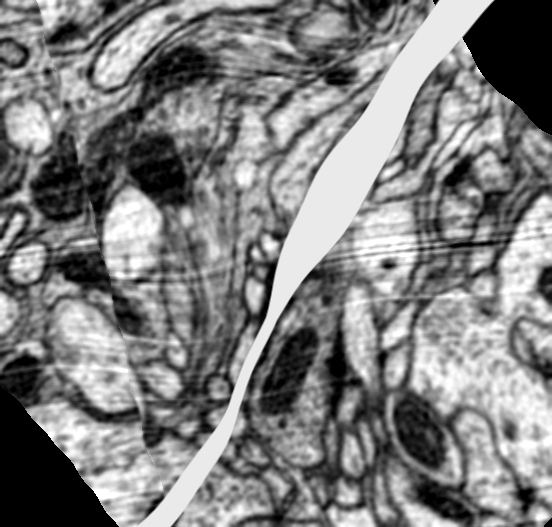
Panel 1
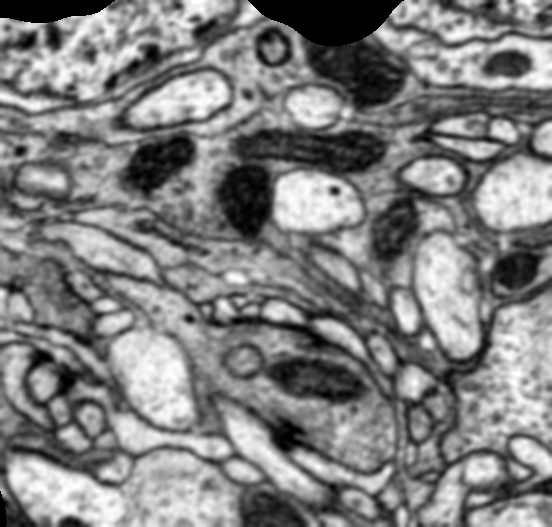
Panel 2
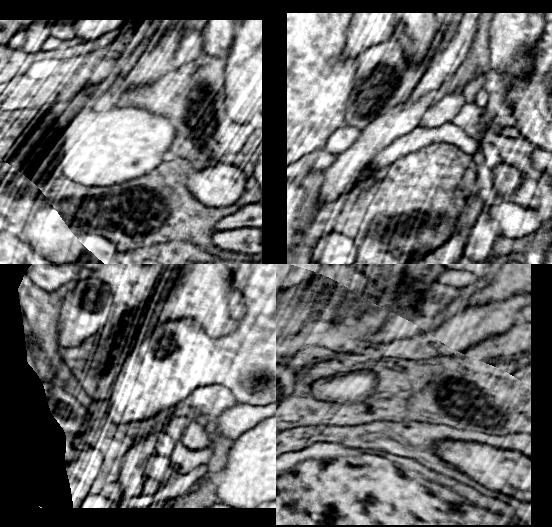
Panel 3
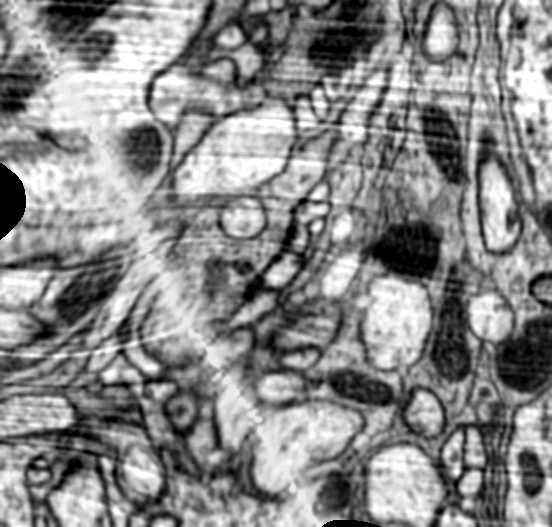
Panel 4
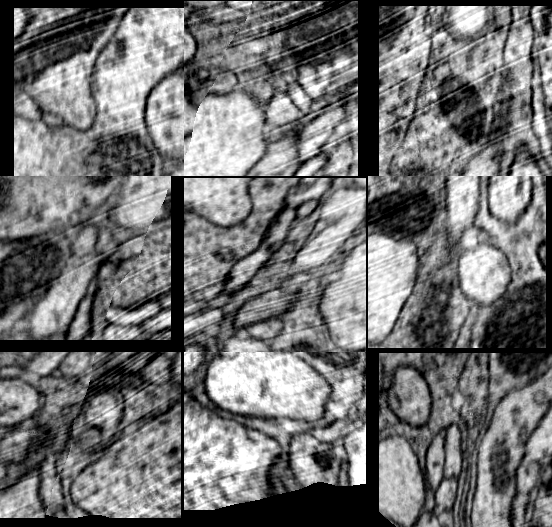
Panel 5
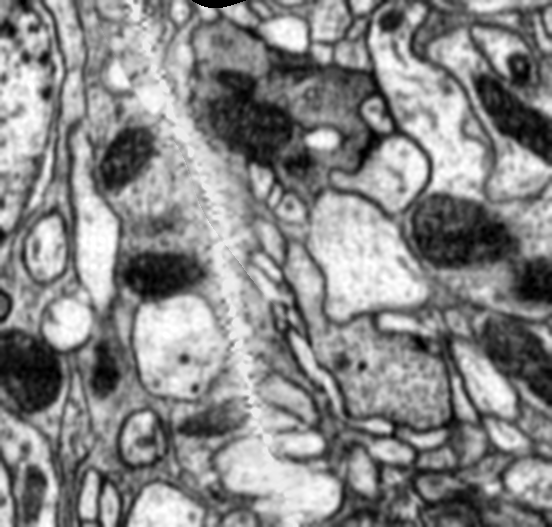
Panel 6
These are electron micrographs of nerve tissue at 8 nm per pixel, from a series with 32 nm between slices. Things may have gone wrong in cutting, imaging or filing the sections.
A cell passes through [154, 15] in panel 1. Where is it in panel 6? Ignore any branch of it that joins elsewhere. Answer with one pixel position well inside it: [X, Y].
[45, 248]

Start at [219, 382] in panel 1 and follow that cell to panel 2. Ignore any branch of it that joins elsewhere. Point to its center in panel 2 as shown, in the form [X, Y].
[382, 351]

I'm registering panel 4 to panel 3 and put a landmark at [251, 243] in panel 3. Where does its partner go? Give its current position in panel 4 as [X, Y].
[478, 456]

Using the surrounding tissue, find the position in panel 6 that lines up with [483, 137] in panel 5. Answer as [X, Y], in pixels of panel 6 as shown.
[99, 191]

